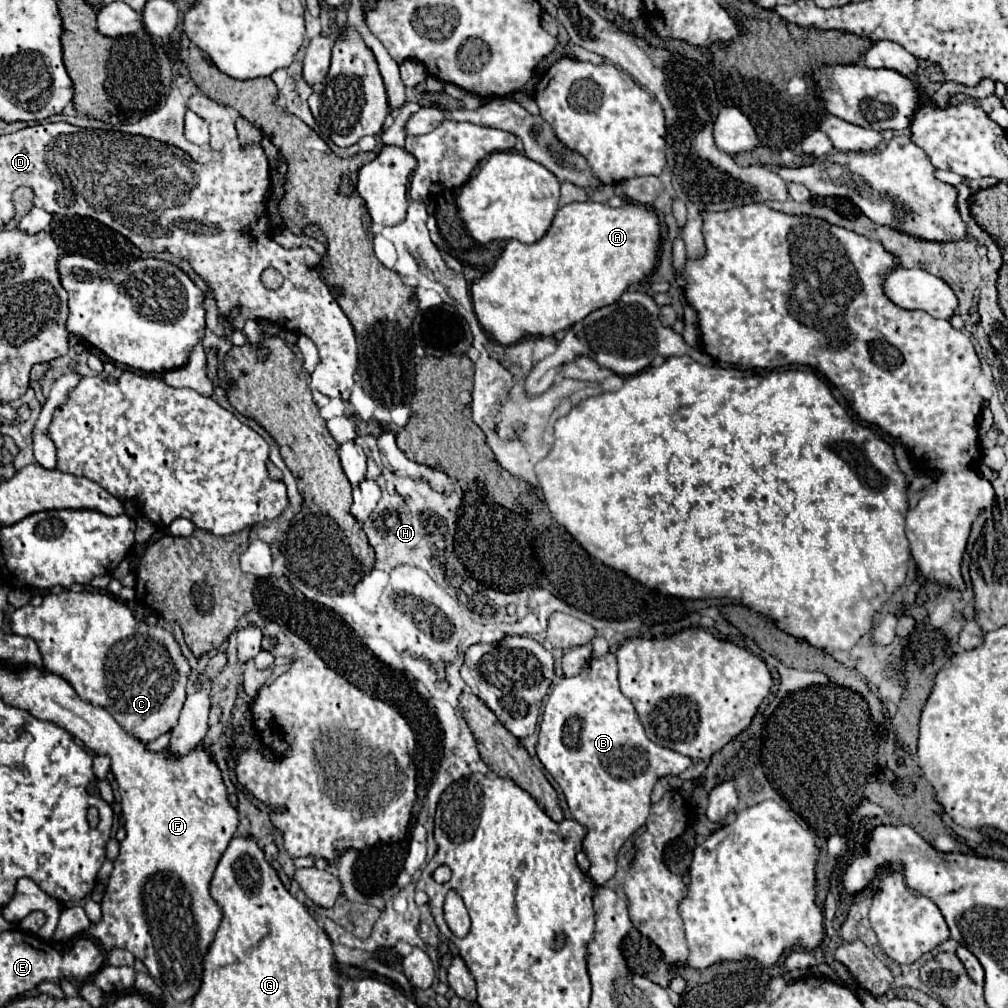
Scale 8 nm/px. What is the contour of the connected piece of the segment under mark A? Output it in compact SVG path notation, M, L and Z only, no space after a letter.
M573 202L555 212L553 224L547 234L533 242L521 244L509 240L501 254L495 258L489 272L475 280L469 288L473 310L479 324L503 346L519 342L527 336L553 336L559 330L581 322L587 314L615 302L631 284L647 278L655 268L659 242L659 218L653 210L637 204L611 208L597 202Z

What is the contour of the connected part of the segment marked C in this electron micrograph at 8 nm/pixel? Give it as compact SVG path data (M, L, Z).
M63 592L59 596L47 594L41 606L27 604L17 608L11 616L11 628L19 636L33 638L43 654L45 668L65 678L81 700L105 708L133 738L147 744L175 728L185 702L189 664L183 658L177 640L167 630L143 624L121 600L103 592Z

